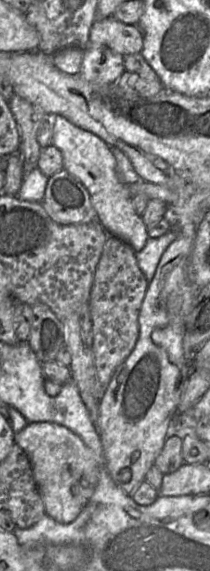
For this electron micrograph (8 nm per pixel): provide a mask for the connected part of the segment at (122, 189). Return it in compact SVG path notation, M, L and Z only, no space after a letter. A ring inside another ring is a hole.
M61 115L48 117L52 117L51 144L62 153L63 169L76 177L89 192L96 220L108 234L119 237L135 252L143 249L149 238L147 227L133 207L129 185L119 176L111 147L97 135L77 127Z

